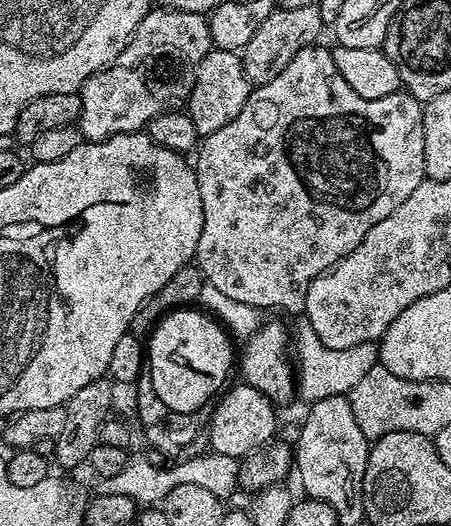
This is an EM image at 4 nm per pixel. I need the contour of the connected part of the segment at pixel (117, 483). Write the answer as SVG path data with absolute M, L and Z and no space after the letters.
M214 451L204 454L190 454L185 457L190 459L182 458L177 461L182 463L177 463L174 467L156 467L143 456L130 454L126 458L123 469L119 469L115 477L104 480L104 490L108 493L123 493L123 497L131 497L138 505L157 505L165 500L167 493L171 493L171 489L175 489L175 485L203 485L203 489L215 493L215 497L219 497L222 501L228 500L228 495L238 490L238 460L223 457Z

